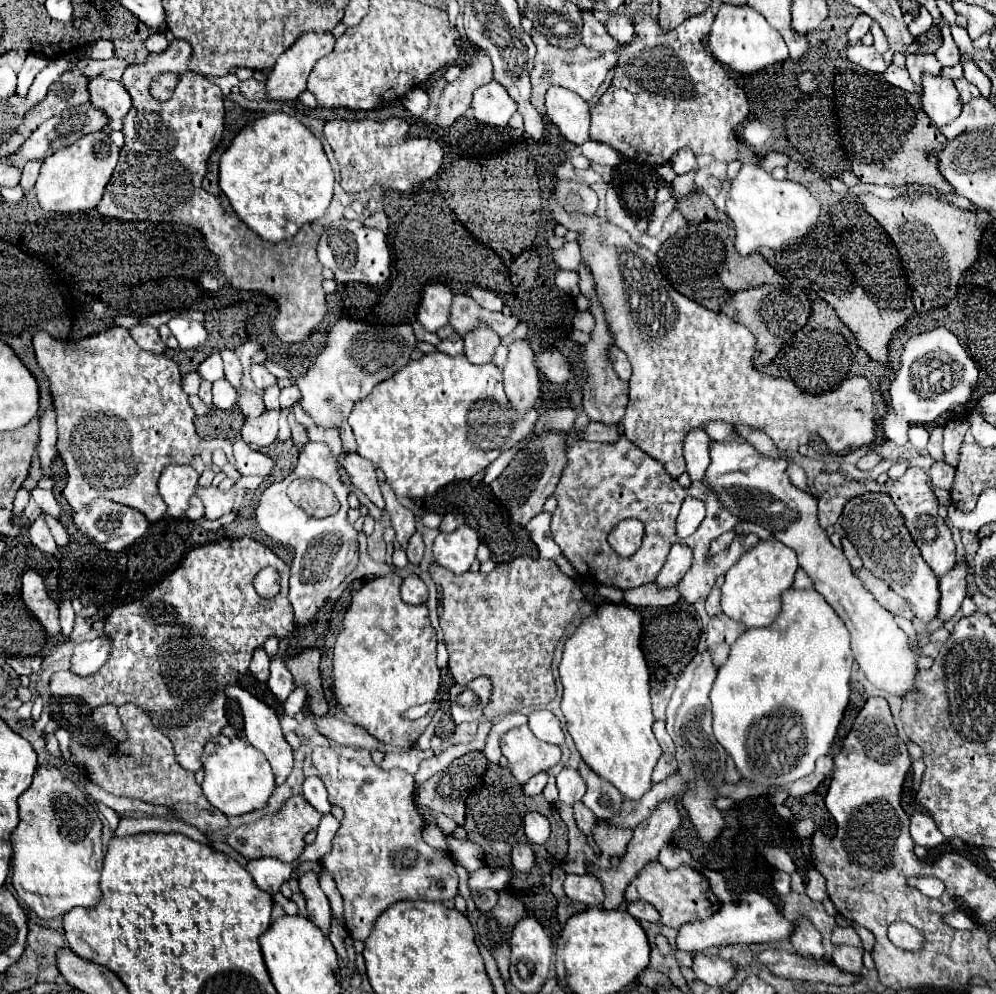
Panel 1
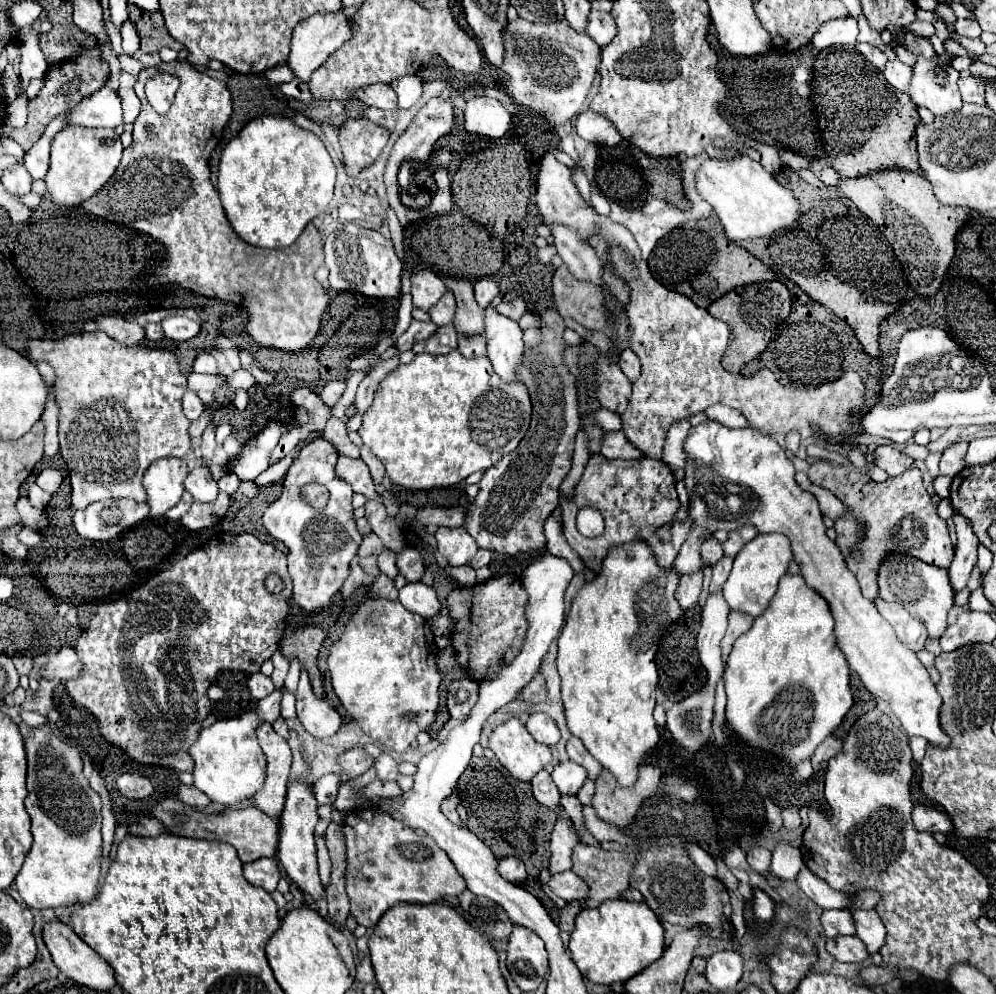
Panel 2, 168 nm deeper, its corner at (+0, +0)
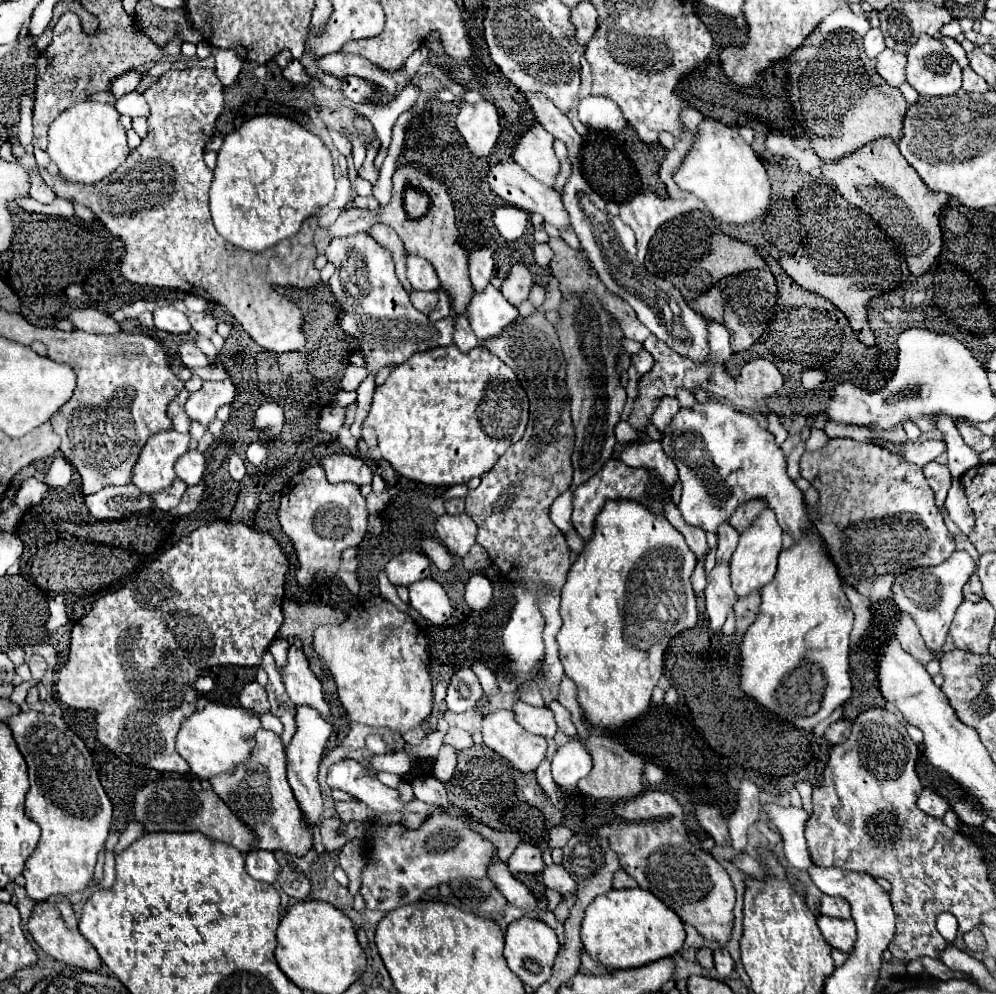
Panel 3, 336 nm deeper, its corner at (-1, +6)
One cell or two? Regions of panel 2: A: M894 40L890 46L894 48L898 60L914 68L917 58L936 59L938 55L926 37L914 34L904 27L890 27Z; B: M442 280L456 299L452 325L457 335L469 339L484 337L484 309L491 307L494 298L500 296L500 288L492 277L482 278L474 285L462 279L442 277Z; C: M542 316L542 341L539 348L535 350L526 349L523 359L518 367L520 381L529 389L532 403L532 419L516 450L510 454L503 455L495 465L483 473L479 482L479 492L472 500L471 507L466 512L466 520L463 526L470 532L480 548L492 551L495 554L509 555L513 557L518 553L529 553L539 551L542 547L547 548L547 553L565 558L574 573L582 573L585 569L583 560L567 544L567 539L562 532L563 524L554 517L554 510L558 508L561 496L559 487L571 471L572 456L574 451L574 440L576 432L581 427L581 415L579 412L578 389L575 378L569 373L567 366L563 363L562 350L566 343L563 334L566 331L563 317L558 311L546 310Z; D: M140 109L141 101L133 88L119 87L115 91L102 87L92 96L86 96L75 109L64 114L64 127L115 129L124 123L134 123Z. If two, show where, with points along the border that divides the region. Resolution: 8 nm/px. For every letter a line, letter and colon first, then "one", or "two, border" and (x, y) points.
A: one
B: two, border (474, 285), (474, 299), (484, 308)
C: two, border (553, 513), (544, 520), (542, 526), (546, 546)
D: two, border (116, 90), (120, 100), (123, 123)

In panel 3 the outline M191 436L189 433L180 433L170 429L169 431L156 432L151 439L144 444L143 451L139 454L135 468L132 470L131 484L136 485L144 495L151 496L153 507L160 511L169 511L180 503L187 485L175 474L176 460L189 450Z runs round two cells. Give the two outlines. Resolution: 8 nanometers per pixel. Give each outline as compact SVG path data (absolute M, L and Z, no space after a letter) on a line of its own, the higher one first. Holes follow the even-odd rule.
M173 429L156 432L139 454L132 470L131 484L148 496L171 487L172 481L176 479L176 460L189 450L190 440L189 433Z
M176 477L176 479L172 481L171 487L165 488L165 490L151 496L153 501L152 506L160 511L169 511L175 508L176 505L180 503L186 488L187 485L185 482L182 482L182 480Z

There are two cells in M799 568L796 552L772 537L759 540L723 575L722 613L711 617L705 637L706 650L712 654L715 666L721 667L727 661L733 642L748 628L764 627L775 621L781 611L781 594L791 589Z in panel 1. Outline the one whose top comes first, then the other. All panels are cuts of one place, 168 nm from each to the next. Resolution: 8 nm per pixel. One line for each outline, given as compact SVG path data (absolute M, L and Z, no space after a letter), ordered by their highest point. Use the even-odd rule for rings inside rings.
M775 537L759 540L723 575L721 609L729 618L742 622L746 628L771 624L781 611L781 594L791 589L798 566L796 552Z
M724 613L712 616L708 626L708 635L705 637L706 650L712 654L715 666L721 667L727 661L733 642L748 628Z

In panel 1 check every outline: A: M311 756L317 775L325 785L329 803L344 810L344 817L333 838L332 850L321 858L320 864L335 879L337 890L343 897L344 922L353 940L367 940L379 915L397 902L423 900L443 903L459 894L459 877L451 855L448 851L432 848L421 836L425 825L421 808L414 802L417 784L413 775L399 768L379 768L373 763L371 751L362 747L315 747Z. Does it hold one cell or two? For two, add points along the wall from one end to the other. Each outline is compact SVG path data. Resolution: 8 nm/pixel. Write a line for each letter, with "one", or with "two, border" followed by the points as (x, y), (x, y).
A: one

